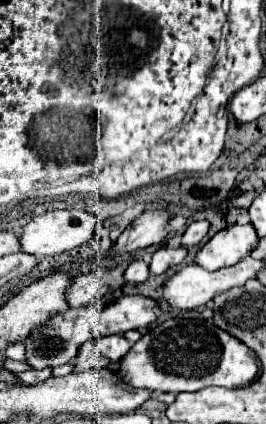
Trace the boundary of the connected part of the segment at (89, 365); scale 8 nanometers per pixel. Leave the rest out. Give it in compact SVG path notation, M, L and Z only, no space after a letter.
M88 340L78 350L74 372L84 372L84 370L92 370L92 368L106 368L108 364L110 362L106 358L102 358L102 352L96 346L96 340Z

